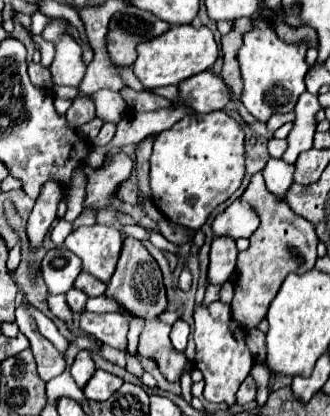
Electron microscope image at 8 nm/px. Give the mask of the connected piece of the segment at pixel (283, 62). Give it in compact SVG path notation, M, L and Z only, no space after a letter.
M255 20L255 30L243 36L243 46L237 54L243 72L243 106L249 114L261 122L267 122L271 114L287 114L295 108L297 98L305 92L305 74L309 66L305 64L305 44L285 44L271 30L271 22Z

